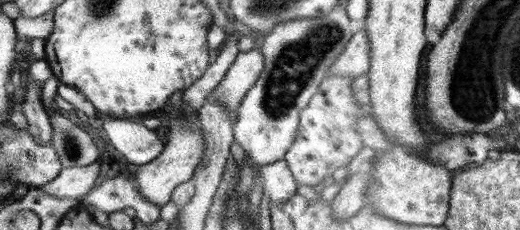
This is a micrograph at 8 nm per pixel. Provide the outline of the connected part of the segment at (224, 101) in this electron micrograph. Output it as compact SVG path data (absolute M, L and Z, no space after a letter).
M260 51L240 52L232 66L226 72L224 79L208 93L206 101L220 105L226 115L234 119L244 100L245 93L260 78L261 71L264 69L264 56Z

